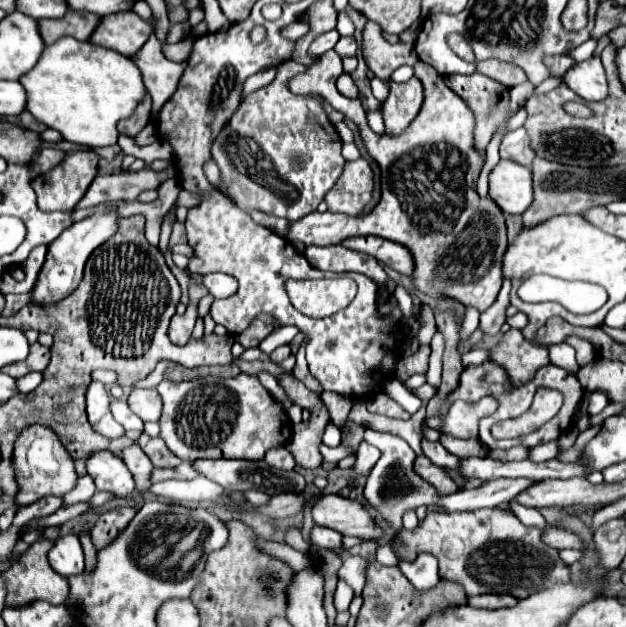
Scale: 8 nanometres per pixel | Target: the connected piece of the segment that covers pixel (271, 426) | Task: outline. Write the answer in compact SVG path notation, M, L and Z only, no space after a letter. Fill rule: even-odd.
M240 373L230 379L200 377L194 381L162 381L158 387L162 399L160 437L166 447L184 461L196 459L264 459L268 449L282 447L292 429L282 407L254 377Z

